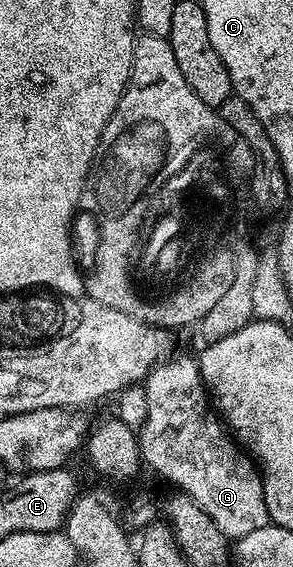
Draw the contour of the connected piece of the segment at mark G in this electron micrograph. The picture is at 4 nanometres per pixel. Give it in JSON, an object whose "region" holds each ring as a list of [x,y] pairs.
{"region":[[[179,355],[176,359],[168,358],[151,368],[145,386],[149,411],[142,427],[137,431],[142,462],[146,466],[148,463],[161,478],[176,483],[179,486],[176,488],[182,494],[193,497],[193,501],[197,501],[197,505],[201,505],[201,509],[205,509],[205,513],[213,517],[213,525],[217,525],[217,529],[221,529],[221,533],[226,535],[228,540],[240,539],[245,533],[253,533],[253,529],[268,526],[271,518],[265,509],[263,476],[252,456],[240,450],[236,440],[228,434],[224,424],[217,418],[209,402],[209,392],[203,385],[198,362],[187,355]]]}

